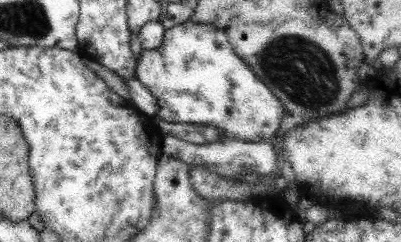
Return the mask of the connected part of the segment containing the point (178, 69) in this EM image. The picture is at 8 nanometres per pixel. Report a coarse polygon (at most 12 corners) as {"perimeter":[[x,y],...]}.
{"perimeter":[[187,20],[140,48],[153,118],[270,142],[283,104],[225,32]]}

